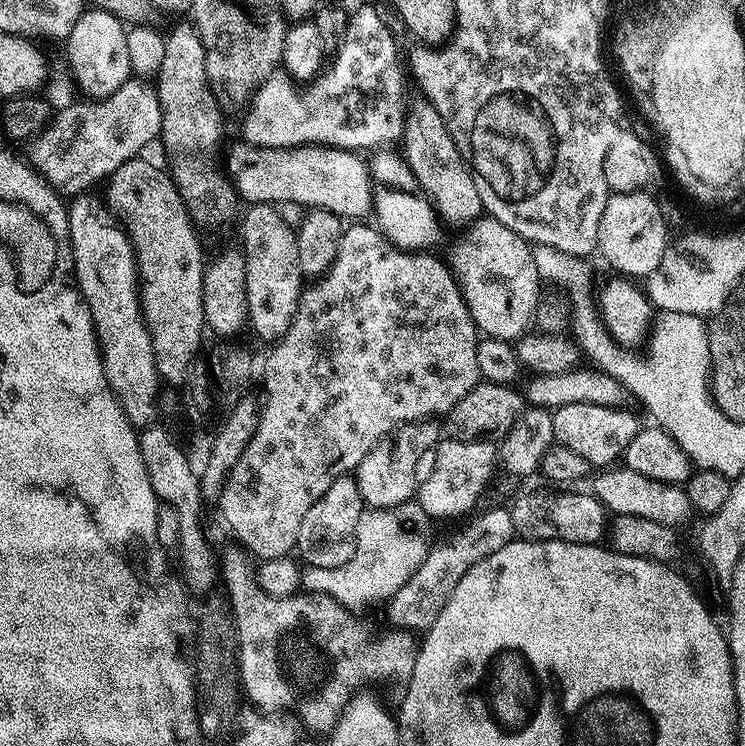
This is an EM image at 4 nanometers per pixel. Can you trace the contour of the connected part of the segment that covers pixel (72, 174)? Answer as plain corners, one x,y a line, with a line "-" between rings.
129,78
122,87
114,90
104,100
89,99
88,104
74,102
69,108
59,109
36,136
27,141
28,153
26,159
57,192
68,198
75,198
92,190
101,180
107,181
118,166
137,159
136,155
147,146
151,140
155,141
160,135
162,112
156,97
155,87
146,85
136,78

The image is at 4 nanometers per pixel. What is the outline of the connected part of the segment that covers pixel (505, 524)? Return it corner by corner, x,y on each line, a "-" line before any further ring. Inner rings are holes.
507,507
492,508
481,516
473,515
467,521
468,528
460,528
453,536
445,538
441,544
433,543
429,547
426,558
418,570
387,601
386,608
392,616
408,616
407,627
412,630
427,630
436,623
438,614
446,606
446,602
452,599
454,586
460,584
460,579
467,576
471,568
475,568
478,562
482,562
490,554
499,552
503,544
509,543
510,533
513,531
511,514
-
472,520
472,521
471,521

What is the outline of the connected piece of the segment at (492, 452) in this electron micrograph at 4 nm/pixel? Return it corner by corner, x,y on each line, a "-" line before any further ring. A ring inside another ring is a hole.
445,438
436,448
432,469
428,477
419,481
415,499
426,510
430,518
436,516
464,516
473,511
472,507
484,496
492,475
498,465
498,448
495,443
487,444
487,439
457,440
-
469,511
469,512
468,512
-
468,512
468,513
467,513

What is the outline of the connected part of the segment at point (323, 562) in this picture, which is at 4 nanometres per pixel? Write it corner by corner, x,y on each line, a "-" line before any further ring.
348,474
335,477
326,492
310,506
310,510
306,510
302,526
298,526
295,551
300,552
299,559
308,568
346,566
346,562
354,558
358,522
365,510
366,505
364,499
360,497
355,479

